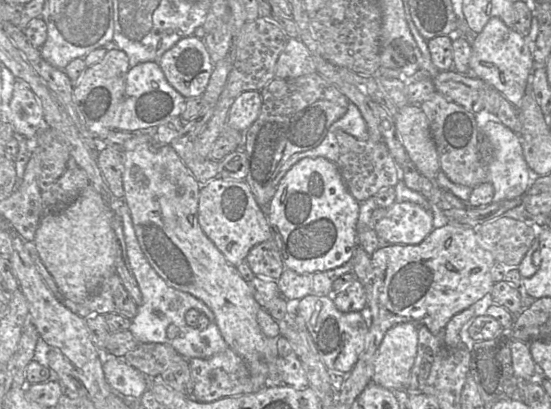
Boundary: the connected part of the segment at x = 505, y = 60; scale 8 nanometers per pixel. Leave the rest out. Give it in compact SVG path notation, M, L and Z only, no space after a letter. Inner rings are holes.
M491 18L483 30L476 34L469 60L471 74L500 92L519 110L535 64L525 36L507 27L498 18Z

